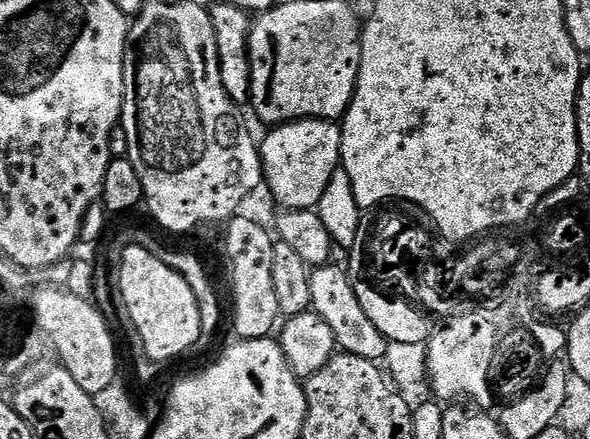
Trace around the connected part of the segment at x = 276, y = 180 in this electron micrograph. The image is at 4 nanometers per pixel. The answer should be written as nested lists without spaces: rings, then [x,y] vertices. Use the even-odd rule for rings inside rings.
[[[296,119],[293,123],[273,126],[263,140],[259,140],[260,166],[264,168],[263,182],[268,183],[270,193],[281,208],[289,211],[313,210],[322,201],[322,192],[330,185],[330,177],[341,166],[340,151],[345,147],[344,132],[339,122],[330,119]]]

